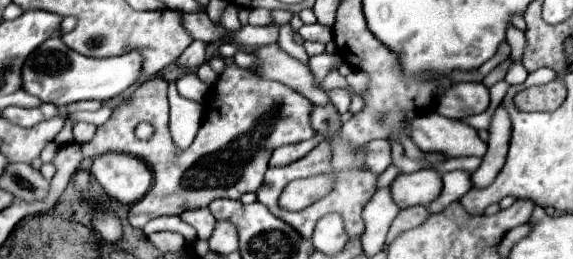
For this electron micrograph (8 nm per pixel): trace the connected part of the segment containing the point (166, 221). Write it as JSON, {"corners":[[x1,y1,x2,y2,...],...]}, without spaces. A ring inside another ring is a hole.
{"corners":[[160,215,156,219,150,219,146,225,144,225,144,233,152,233,152,231,176,231,180,235,184,235,184,239,188,241,196,241,198,235,194,231,194,227,182,223,178,217,170,217,170,215]]}

